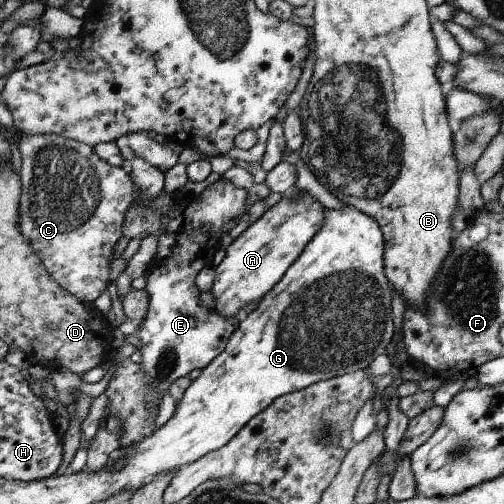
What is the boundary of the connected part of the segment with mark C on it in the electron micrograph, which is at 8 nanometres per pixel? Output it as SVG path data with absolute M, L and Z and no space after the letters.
M22 134L18 151L21 159L19 232L45 266L49 278L82 303L93 303L108 285L111 252L121 236L123 216L131 208L131 178L125 168L115 168L101 160L92 147L54 134Z

